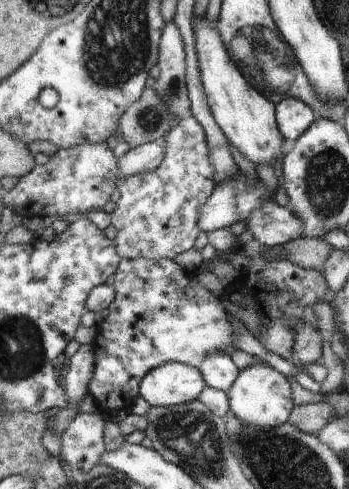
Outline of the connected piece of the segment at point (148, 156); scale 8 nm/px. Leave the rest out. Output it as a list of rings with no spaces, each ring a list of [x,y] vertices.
[[[164,140],[144,143],[130,149],[119,160],[122,177],[156,171],[164,163],[165,152]]]

